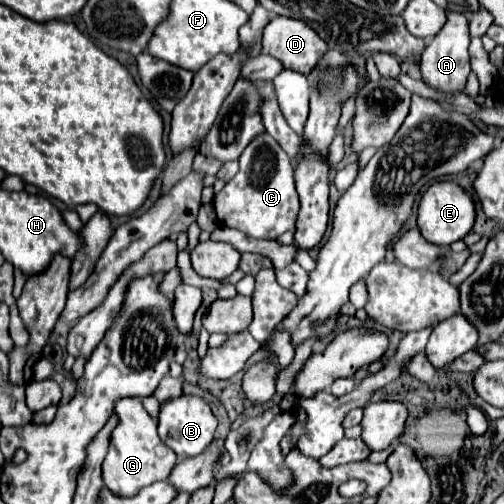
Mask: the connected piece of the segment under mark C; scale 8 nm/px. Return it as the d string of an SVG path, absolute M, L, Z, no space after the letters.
M265 132L257 136L239 158L239 172L221 192L215 194L213 208L217 220L227 228L237 228L253 238L275 240L287 230L295 230L299 198L295 192L293 162L279 144Z

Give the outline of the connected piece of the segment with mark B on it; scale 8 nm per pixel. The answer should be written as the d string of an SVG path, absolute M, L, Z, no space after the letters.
M179 396L161 404L159 410L159 438L179 456L191 458L199 456L211 442L217 428L217 418L213 416L209 404L199 396Z

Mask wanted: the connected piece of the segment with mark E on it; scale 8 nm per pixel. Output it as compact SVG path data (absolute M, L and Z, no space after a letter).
M435 182L423 194L417 208L417 226L427 242L437 246L449 246L455 240L463 240L463 236L471 230L475 220L473 200L463 188L455 182Z

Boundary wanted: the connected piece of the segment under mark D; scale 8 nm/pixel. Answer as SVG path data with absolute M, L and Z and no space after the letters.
M273 16L263 30L263 54L269 54L285 64L285 68L309 74L311 68L327 52L327 44L319 34L301 20Z

